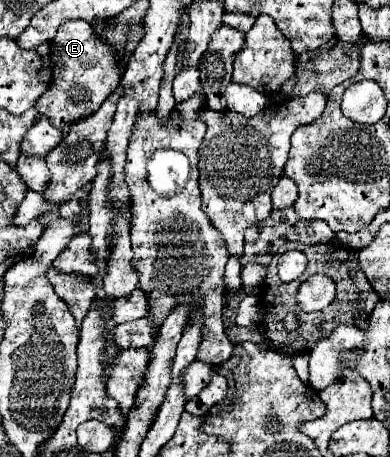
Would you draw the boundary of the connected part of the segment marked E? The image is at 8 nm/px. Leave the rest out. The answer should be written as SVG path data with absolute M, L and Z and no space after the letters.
M72 20L58 28L54 40L50 42L50 56L54 60L54 78L48 90L38 98L36 110L48 116L58 130L68 132L70 124L94 114L118 88L122 68L116 60L114 48L106 40L98 38L92 24L84 20Z

